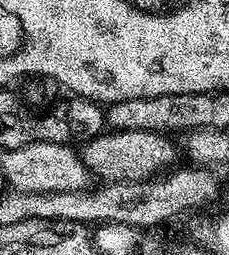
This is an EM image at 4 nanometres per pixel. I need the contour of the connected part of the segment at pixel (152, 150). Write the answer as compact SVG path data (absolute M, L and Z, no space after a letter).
M111 130L98 134L93 140L82 143L81 159L88 175L95 174L100 183L128 182L151 178L166 171L177 158L177 148L162 133L154 130Z

